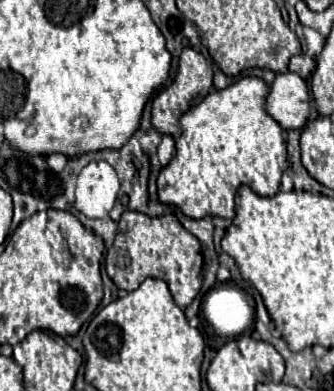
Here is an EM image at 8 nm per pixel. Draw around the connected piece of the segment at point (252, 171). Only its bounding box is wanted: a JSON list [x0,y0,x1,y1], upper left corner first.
[157,77,287,219]

